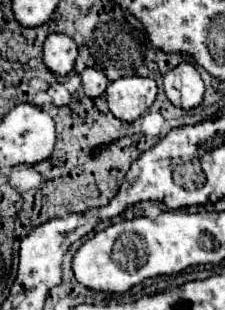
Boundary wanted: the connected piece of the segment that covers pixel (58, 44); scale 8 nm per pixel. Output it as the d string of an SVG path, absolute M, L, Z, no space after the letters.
M60 33L48 35L44 43L44 65L54 75L68 75L74 69L74 59L78 57L76 43Z

